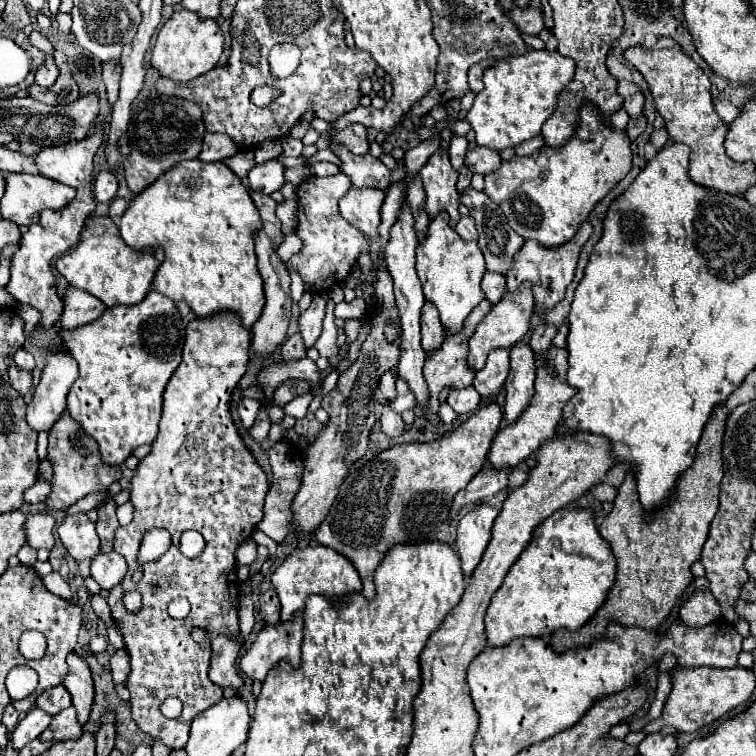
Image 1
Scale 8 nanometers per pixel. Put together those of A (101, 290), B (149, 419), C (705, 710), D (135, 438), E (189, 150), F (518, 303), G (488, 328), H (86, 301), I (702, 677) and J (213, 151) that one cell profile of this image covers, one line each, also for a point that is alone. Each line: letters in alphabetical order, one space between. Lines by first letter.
A
B D
C I
E
F G
H
J

